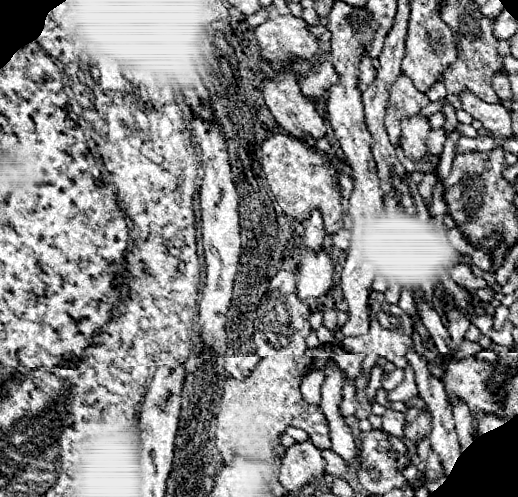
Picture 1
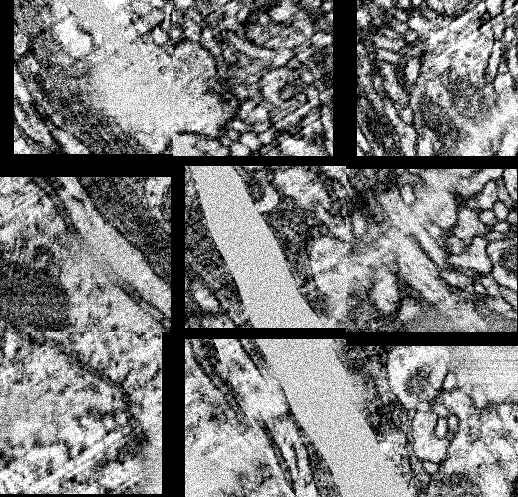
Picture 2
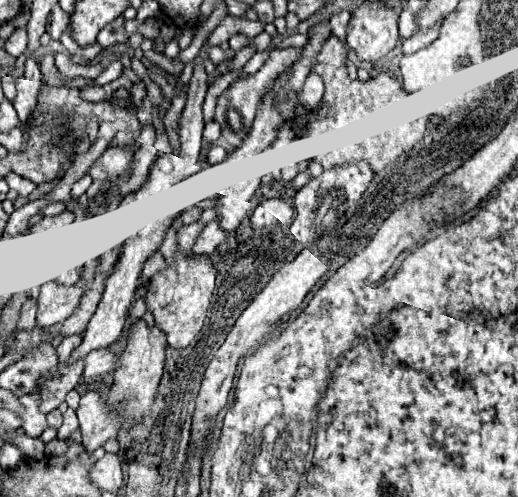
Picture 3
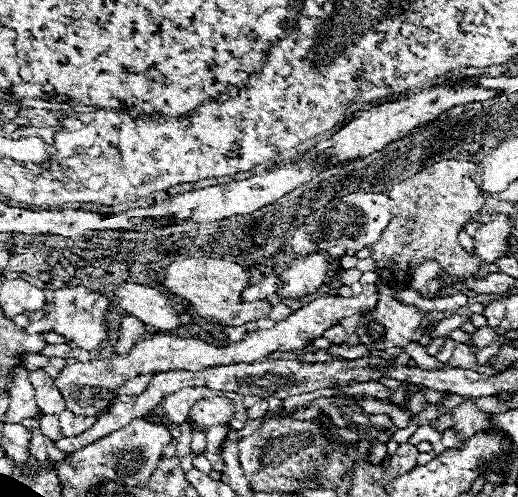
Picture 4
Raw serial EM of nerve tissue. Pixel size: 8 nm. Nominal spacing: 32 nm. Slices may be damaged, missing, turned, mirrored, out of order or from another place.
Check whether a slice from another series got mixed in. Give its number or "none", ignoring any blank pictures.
none

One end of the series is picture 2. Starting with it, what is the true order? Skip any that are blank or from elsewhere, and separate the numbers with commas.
2, 4, 1, 3

